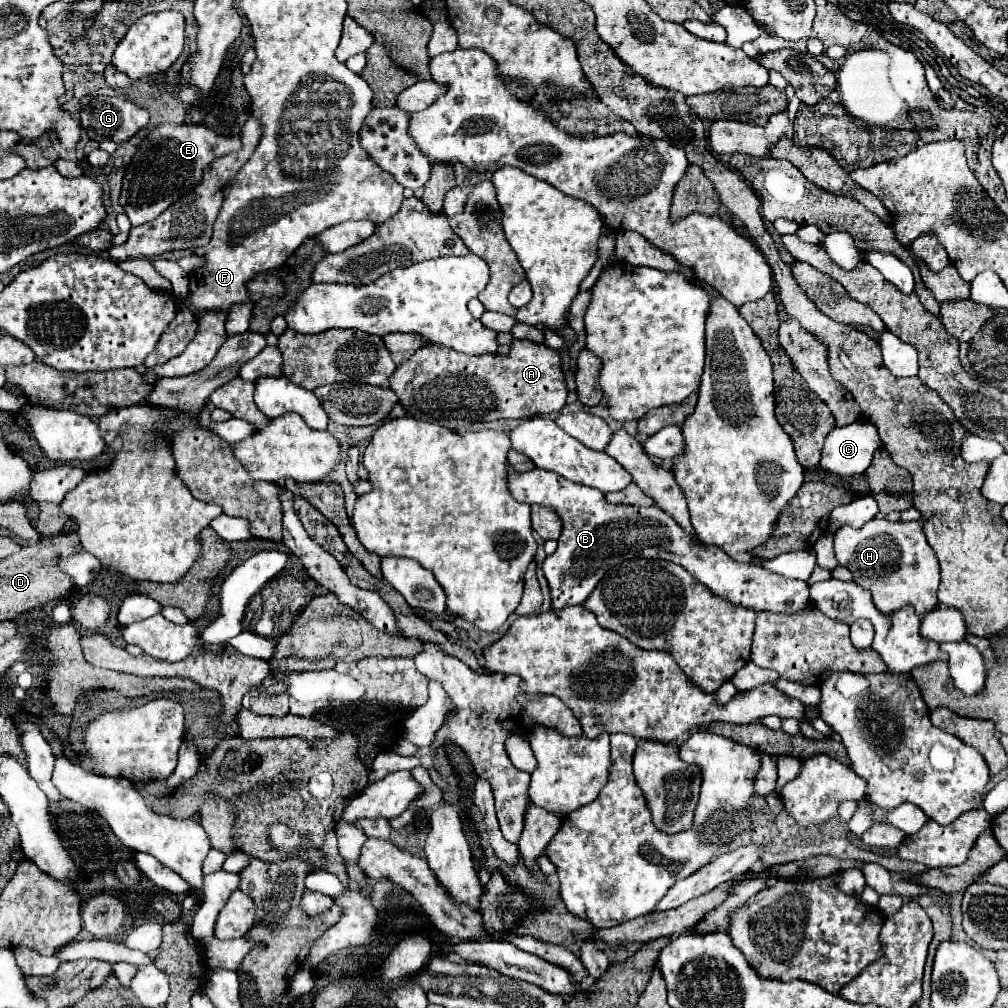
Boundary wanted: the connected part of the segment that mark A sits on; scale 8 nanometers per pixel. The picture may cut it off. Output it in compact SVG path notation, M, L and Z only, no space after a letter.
M528 339L512 341L512 349L508 355L498 355L498 353L464 355L450 347L428 343L422 349L418 349L410 359L406 359L402 365L396 367L396 371L390 377L390 389L398 395L400 405L406 409L406 415L420 421L438 423L452 431L458 431L462 427L480 421L530 419L534 415L558 413L566 405L566 395L568 395L560 355L550 347L542 343L532 343Z

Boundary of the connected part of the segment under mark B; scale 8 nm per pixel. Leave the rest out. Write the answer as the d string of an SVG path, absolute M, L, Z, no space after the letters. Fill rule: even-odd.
M508 469L510 493L522 503L540 503L554 507L564 523L554 555L546 557L542 571L552 591L552 609L564 609L568 605L580 605L594 591L602 575L618 561L634 557L666 559L682 565L696 581L706 585L716 597L726 599L732 605L742 605L756 613L800 613L810 607L808 583L792 581L782 575L770 575L752 563L738 563L722 549L704 543L690 543L674 519L670 519L660 507L632 507L610 505L604 495L592 487L570 483L568 479L536 469L528 473L514 473Z

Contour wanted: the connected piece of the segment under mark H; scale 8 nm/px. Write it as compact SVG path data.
M872 519L858 531L840 527L834 535L834 557L838 565L852 571L856 585L872 593L874 605L882 615L890 617L906 605L912 605L920 617L938 609L936 591L940 583L940 565L934 549L924 537L922 523Z

